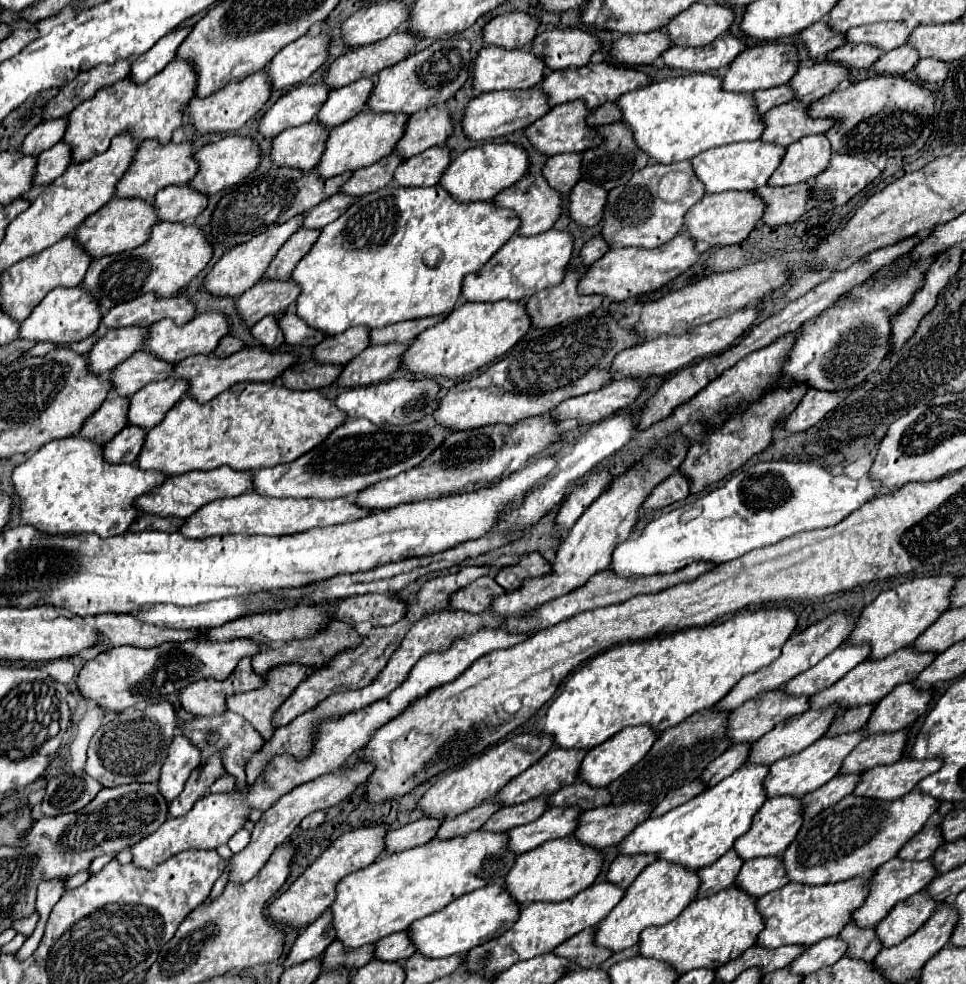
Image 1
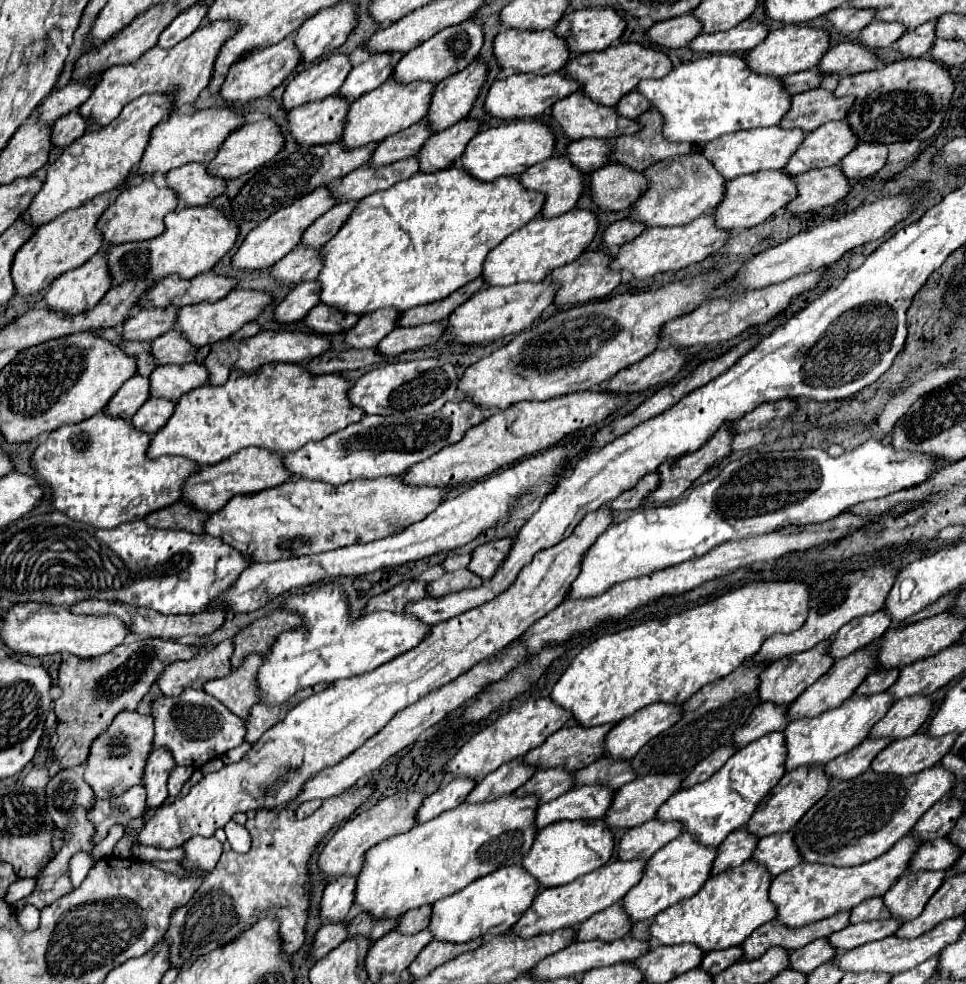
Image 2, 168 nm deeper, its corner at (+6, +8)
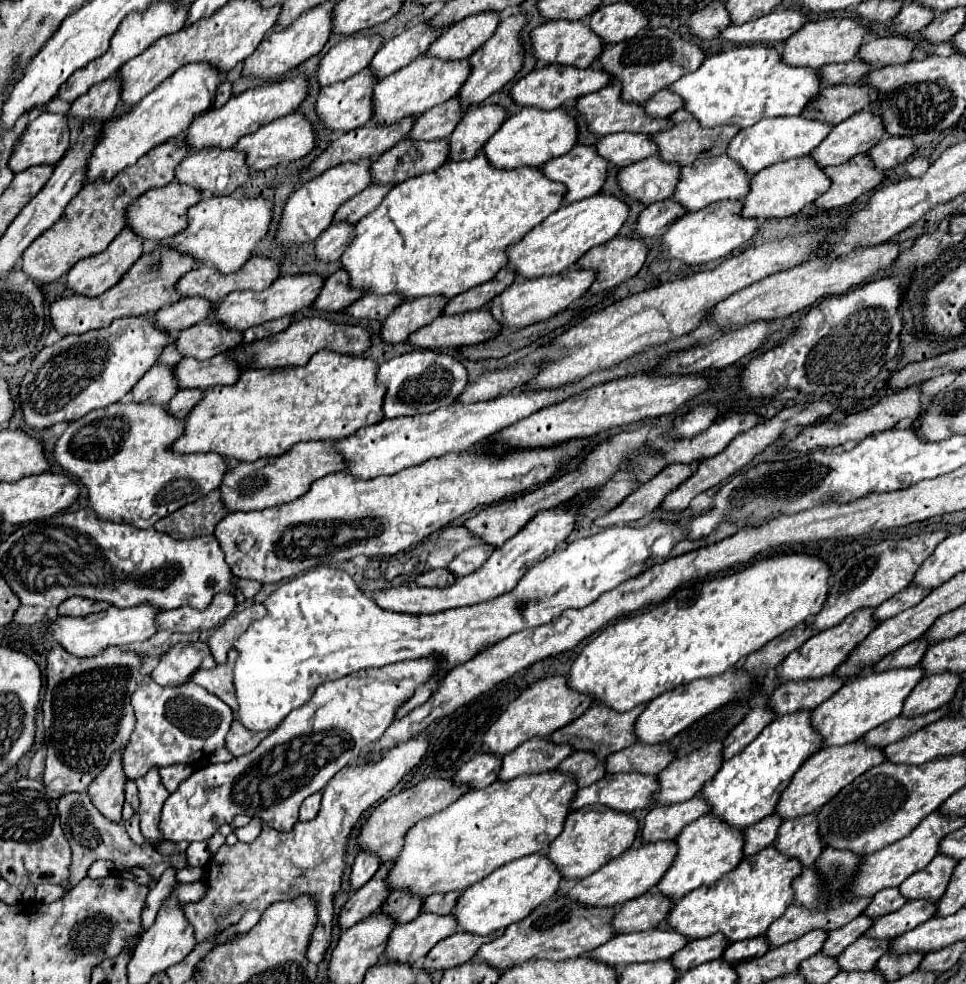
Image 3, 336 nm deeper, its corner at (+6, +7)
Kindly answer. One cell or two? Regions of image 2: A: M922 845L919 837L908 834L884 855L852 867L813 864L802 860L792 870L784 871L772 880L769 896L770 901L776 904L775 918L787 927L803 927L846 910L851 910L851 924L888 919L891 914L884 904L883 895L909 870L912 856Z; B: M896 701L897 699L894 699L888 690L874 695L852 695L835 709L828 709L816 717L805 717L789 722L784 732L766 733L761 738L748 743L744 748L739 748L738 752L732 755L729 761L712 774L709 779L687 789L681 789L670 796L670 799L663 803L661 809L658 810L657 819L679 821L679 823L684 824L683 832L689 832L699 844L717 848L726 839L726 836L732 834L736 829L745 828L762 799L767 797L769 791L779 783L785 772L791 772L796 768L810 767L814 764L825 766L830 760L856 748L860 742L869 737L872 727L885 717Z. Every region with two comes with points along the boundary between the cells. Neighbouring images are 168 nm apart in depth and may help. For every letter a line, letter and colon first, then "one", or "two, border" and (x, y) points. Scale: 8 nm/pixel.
A: two, border (882, 897), (871, 896), (865, 898), (851, 910)
B: two, border (783, 732), (784, 743), (787, 748), (787, 753), (784, 756), (785, 771)

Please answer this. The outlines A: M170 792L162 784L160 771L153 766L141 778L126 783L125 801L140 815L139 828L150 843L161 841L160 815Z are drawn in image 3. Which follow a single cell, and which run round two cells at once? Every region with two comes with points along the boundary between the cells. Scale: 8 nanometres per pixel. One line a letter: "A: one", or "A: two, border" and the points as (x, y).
A: two, border (135, 781), (138, 791), (137, 811)

